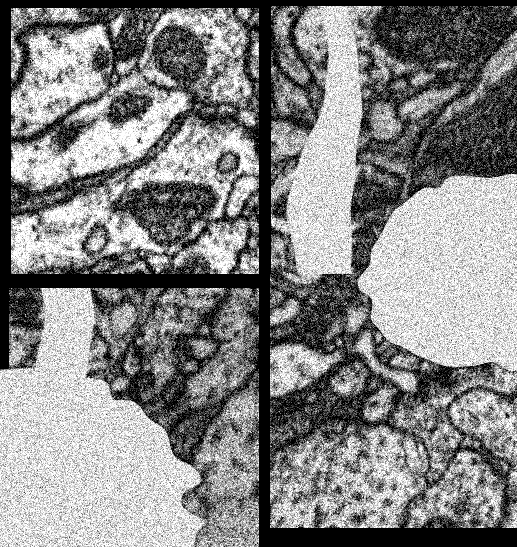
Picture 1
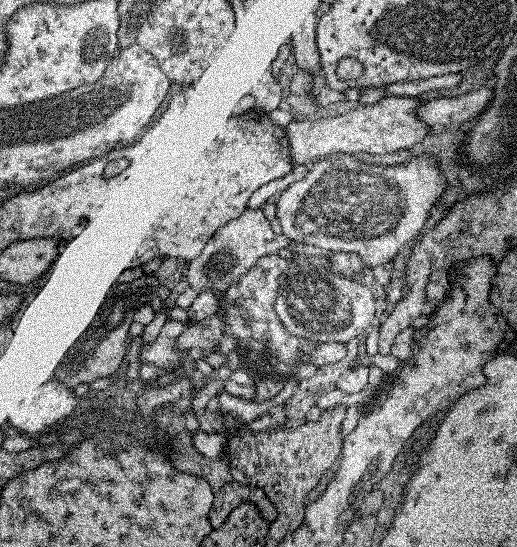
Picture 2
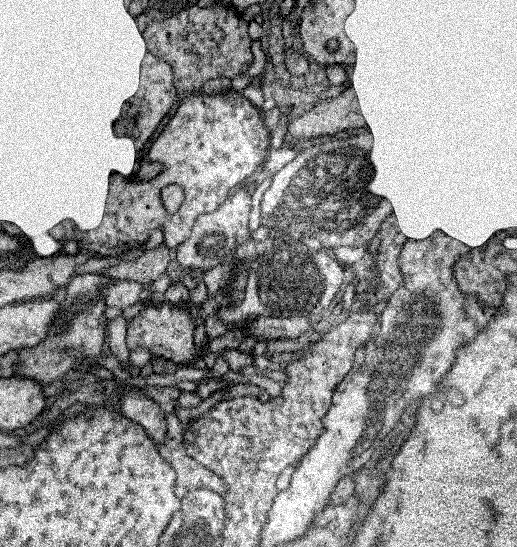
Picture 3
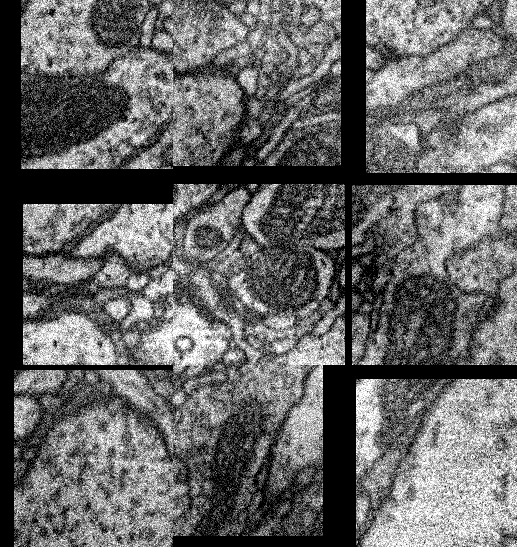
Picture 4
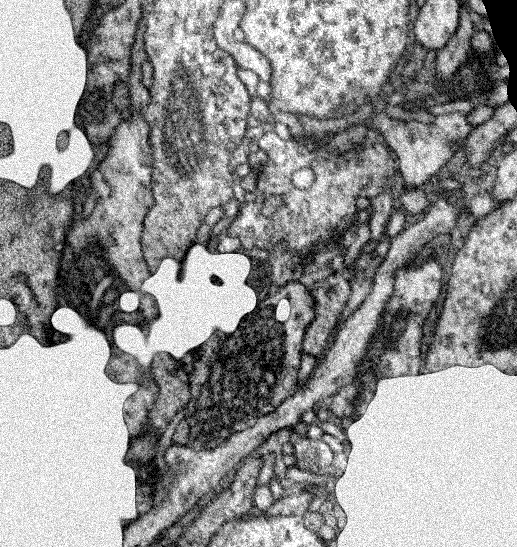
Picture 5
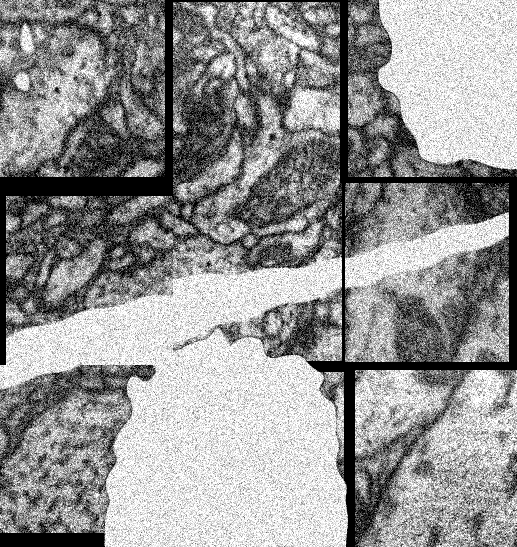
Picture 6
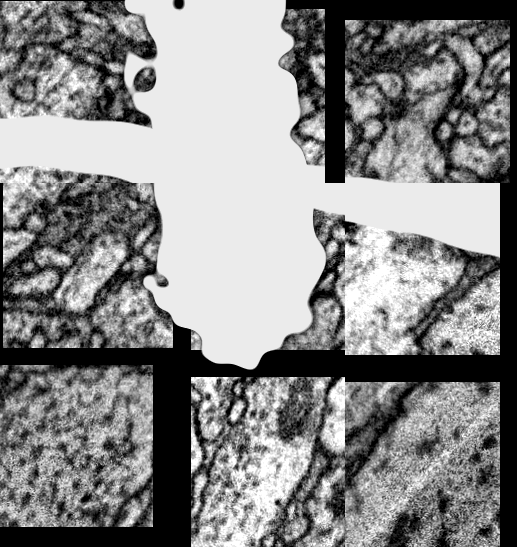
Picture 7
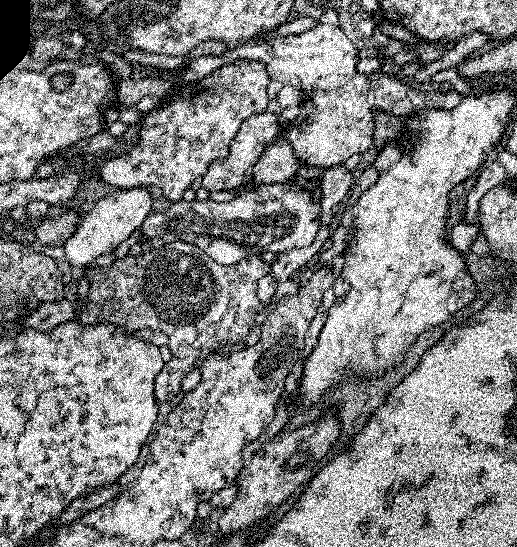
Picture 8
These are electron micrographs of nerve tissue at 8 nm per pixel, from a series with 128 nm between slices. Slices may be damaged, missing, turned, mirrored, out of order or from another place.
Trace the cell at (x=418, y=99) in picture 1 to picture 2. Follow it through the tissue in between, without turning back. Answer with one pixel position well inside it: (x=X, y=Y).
(x=461, y=109)

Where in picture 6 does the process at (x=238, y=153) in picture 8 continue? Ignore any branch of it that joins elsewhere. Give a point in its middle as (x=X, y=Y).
(x=218, y=177)

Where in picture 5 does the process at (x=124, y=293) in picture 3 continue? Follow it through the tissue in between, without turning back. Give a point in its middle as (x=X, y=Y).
(x=414, y=201)

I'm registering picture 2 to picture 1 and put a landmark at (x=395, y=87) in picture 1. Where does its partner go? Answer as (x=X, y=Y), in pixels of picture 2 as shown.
(x=386, y=98)

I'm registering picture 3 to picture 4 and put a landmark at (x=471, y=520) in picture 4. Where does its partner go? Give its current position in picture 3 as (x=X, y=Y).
(x=460, y=506)

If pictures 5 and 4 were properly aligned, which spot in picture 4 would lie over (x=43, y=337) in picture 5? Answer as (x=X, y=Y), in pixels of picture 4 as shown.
(x=488, y=309)

